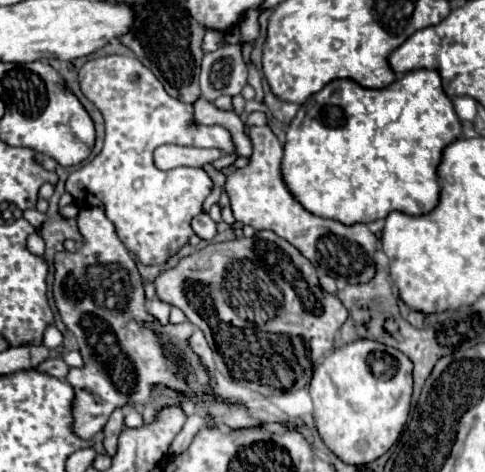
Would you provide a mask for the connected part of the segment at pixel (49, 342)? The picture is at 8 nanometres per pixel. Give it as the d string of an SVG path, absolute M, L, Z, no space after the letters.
M50 327L50 329L46 329L44 345L46 345L48 349L56 349L56 347L60 347L62 343L64 343L64 337L62 337L62 333L60 333L56 327Z

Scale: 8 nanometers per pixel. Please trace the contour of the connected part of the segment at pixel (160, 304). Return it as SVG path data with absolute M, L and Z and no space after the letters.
M152 299L152 301L146 303L146 307L148 307L148 313L154 315L160 321L160 325L166 325L168 323L168 305L164 301Z

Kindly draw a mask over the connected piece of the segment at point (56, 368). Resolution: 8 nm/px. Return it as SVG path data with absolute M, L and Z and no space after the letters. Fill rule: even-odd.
M48 359L48 361L44 361L38 369L40 369L42 373L50 375L50 377L56 377L56 379L66 377L66 373L68 373L68 365L66 365L62 359Z

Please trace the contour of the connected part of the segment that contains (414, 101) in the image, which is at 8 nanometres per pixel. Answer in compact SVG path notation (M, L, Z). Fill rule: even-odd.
M410 71L382 91L364 89L350 79L334 79L300 105L298 115L290 121L286 129L282 175L292 195L310 213L344 225L372 223L388 217L392 211L418 217L430 213L438 205L438 165L442 161L442 151L460 137L462 123L436 71Z

